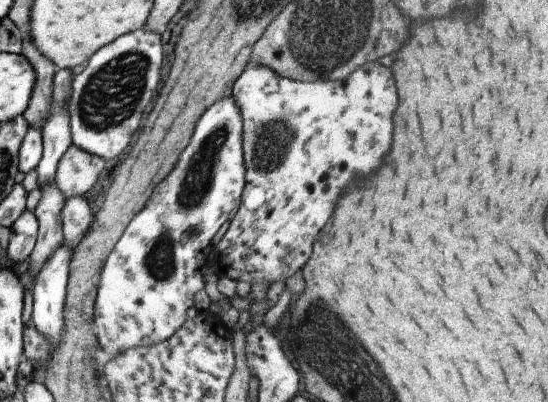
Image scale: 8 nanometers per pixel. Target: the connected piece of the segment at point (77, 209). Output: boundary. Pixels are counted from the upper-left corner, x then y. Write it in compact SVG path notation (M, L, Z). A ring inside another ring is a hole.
M83 195L65 199L62 212L62 231L65 245L76 252L80 240L94 221L93 212Z

